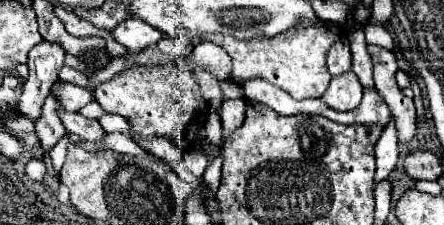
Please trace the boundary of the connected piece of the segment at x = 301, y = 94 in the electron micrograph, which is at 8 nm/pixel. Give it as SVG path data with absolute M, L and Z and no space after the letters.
M318 21L316 25L296 25L286 33L274 35L274 37L260 37L260 39L236 39L236 37L226 37L222 33L204 33L200 41L212 41L220 45L234 63L230 81L244 85L246 81L262 79L268 81L286 93L290 93L294 99L306 99L306 97L320 97L328 83L330 83L330 73L326 69L326 51L328 47L340 37L340 29L324 21Z

